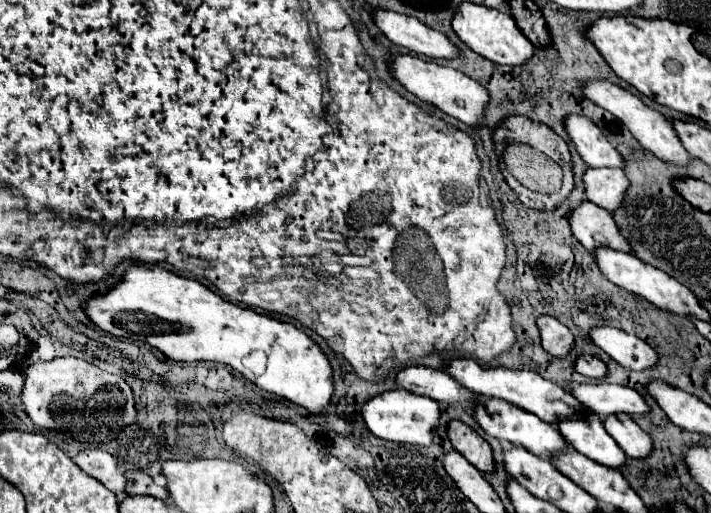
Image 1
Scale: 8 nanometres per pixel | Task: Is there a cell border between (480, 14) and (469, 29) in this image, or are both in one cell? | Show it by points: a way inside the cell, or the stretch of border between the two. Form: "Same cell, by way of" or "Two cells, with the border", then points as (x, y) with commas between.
Same cell, by way of (476, 22)

